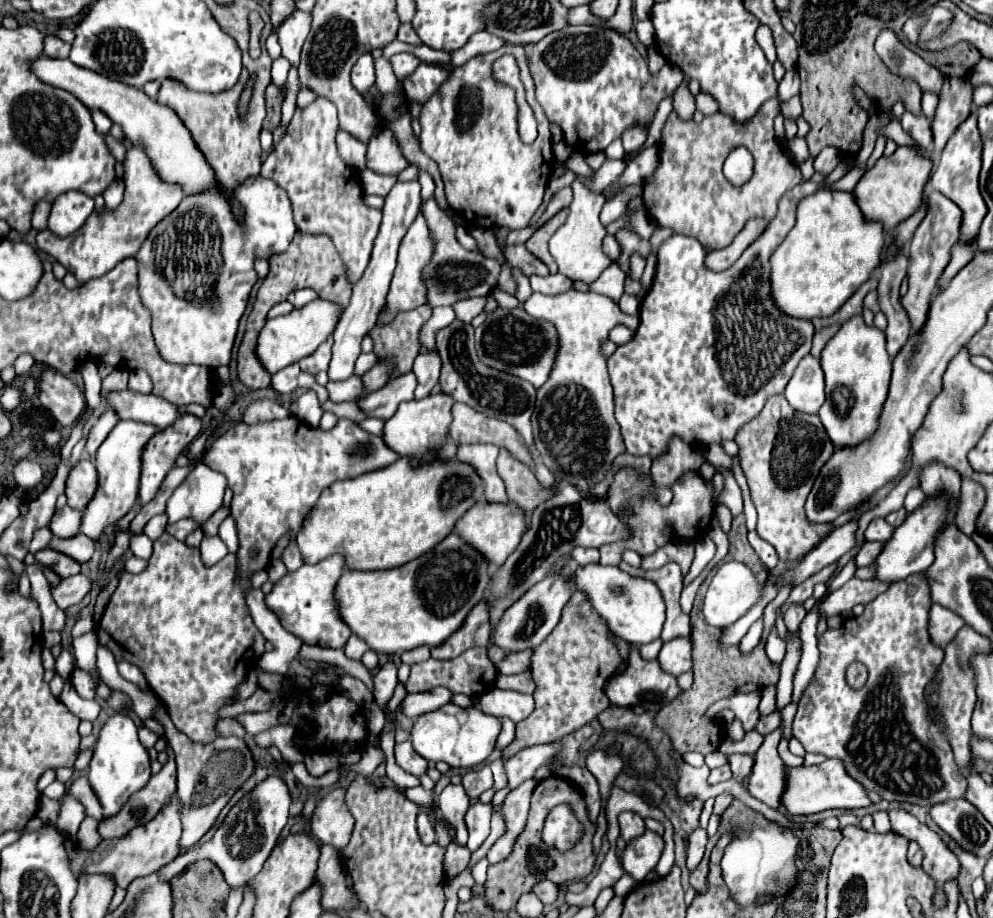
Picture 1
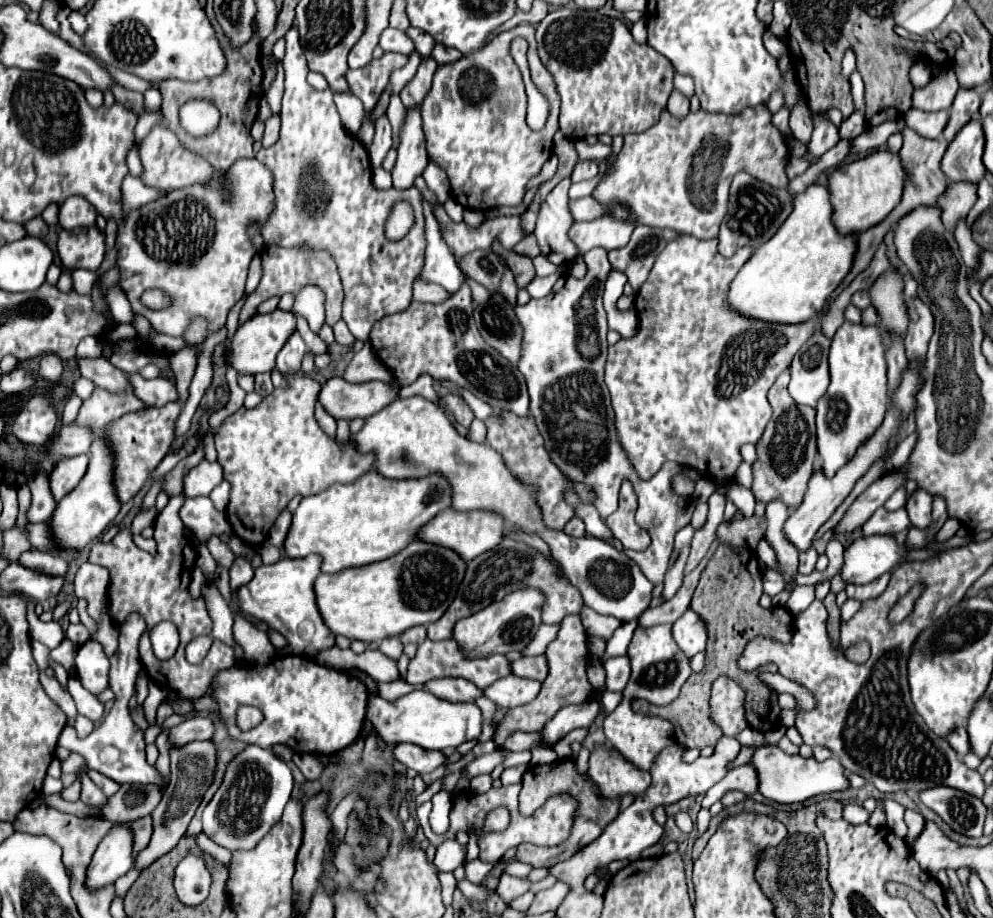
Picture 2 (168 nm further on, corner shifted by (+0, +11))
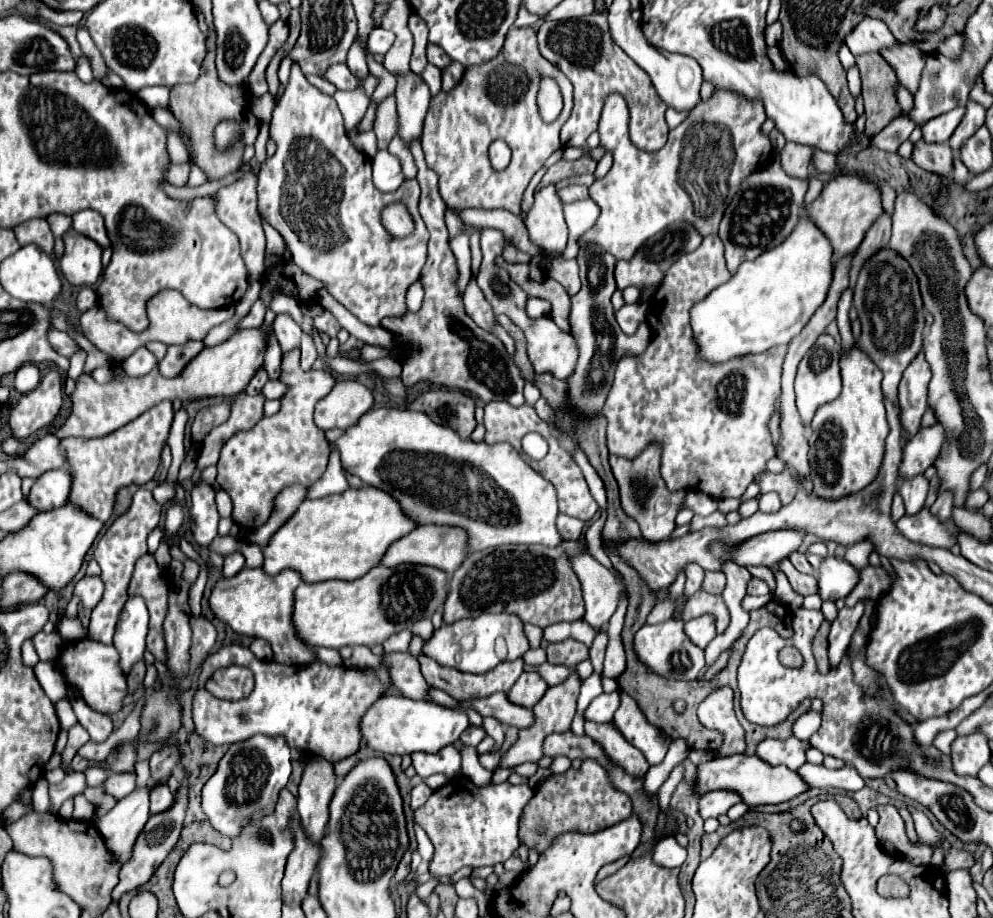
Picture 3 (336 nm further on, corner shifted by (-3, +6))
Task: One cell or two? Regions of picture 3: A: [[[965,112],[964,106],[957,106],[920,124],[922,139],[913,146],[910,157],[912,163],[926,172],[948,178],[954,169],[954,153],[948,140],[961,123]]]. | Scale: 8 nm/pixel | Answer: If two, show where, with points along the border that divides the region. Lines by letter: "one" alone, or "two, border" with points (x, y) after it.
A: two, border (922, 139), (928, 142), (947, 142)

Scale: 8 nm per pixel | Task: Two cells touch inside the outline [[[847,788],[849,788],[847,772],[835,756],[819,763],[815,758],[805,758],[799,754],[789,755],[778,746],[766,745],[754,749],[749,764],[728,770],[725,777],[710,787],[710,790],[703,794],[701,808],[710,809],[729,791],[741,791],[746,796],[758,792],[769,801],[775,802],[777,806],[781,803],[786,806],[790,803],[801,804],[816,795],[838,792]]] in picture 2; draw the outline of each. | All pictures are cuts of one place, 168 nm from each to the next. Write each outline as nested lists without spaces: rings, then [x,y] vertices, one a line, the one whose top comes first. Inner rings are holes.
[[[766,745],[754,749],[749,764],[755,769],[758,776],[758,793],[773,801],[777,806],[792,803],[801,804],[816,795],[833,793],[849,788],[847,772],[839,760],[833,756],[825,762],[816,761],[815,758],[805,758],[798,755],[786,754],[778,746]]]
[[[750,764],[728,770],[725,777],[718,781],[707,793],[703,794],[701,808],[710,809],[716,801],[721,801],[729,791],[741,791],[746,796],[758,791],[758,776]]]

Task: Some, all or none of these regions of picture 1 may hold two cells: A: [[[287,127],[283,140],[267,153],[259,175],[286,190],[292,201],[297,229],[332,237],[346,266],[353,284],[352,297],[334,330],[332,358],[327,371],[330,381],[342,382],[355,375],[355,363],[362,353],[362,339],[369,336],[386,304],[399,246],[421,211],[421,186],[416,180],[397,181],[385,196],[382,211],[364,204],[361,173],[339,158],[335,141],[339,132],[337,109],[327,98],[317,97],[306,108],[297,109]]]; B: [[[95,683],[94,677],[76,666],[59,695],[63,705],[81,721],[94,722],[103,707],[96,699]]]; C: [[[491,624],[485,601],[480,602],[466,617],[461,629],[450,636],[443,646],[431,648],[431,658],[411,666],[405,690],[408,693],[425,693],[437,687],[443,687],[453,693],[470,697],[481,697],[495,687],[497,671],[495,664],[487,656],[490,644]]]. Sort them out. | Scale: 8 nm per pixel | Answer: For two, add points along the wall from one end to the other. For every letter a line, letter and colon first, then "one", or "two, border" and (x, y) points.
A: two, border (382, 211), (367, 266), (353, 285)
B: two, border (69, 680), (74, 691), (79, 696), (88, 699), (95, 698)
C: two, border (486, 647), (469, 647), (451, 659), (431, 658)

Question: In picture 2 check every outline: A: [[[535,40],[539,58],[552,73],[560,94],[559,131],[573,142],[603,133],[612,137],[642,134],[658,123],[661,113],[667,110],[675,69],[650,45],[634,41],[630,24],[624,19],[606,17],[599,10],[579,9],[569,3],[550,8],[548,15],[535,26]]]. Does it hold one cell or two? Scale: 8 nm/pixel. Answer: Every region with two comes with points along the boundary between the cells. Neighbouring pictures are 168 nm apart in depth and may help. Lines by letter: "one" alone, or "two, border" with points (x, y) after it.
A: one

